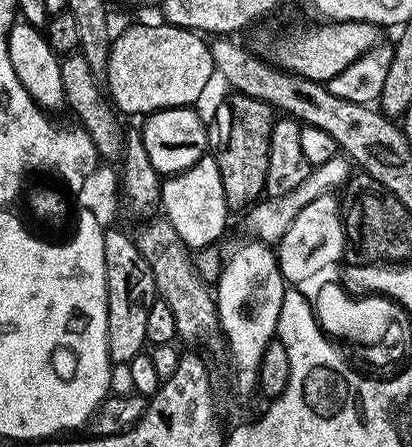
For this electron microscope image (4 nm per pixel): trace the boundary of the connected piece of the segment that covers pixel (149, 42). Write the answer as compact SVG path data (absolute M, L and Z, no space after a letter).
M173 24L128 26L110 44L105 89L120 114L144 117L165 108L190 107L202 97L216 74L209 43L198 32Z

